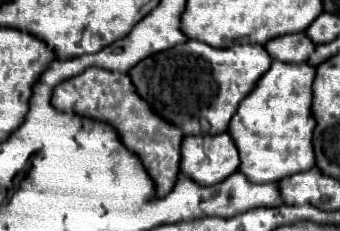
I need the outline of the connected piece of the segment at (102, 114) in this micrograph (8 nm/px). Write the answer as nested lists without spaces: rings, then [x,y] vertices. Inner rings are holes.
[[[97,66],[87,68],[85,72],[61,82],[53,92],[53,106],[59,110],[71,110],[83,116],[93,116],[99,120],[105,120],[115,126],[115,130],[121,134],[121,140],[129,150],[139,154],[141,162],[145,164],[147,172],[157,184],[157,196],[167,196],[179,174],[179,158],[181,158],[181,142],[183,134],[177,130],[177,126],[169,126],[163,118],[157,118],[153,110],[149,110],[149,104],[133,90],[133,82],[129,82],[127,74],[121,72],[109,72]]]

